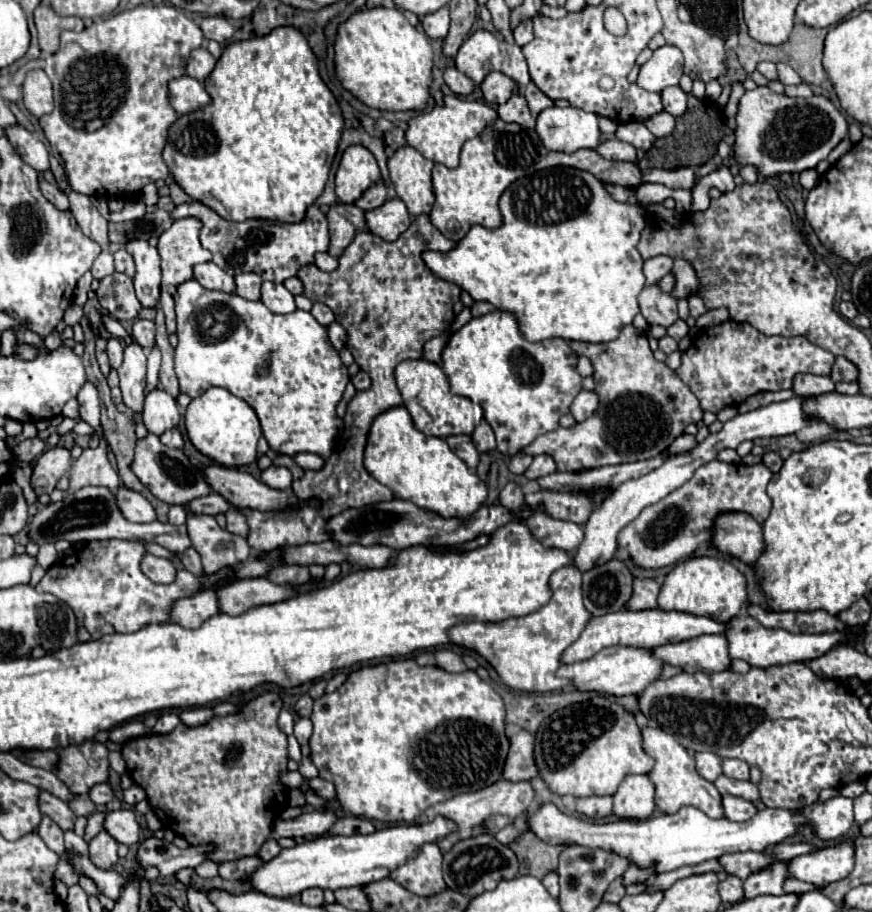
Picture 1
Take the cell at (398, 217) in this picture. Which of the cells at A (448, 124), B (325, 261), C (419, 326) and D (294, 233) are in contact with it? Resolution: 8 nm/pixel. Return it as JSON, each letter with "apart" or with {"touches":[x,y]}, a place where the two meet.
{"A":"apart","B":"apart","C":{"touches":[389,240]},"D":"apart"}

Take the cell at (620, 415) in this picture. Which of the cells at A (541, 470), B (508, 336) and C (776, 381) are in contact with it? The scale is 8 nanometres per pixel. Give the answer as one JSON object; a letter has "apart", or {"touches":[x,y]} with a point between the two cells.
{"A":{"touches":[551,457]},"B":{"touches":[538,435]},"C":{"touches":[689,389]}}

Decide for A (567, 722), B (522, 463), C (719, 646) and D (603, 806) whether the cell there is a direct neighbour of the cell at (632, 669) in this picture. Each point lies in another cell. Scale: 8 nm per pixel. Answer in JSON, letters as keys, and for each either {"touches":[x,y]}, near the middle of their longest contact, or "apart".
{"A":{"touches":[606,695]},"B":"apart","C":{"touches":[656,657]},"D":"apart"}

